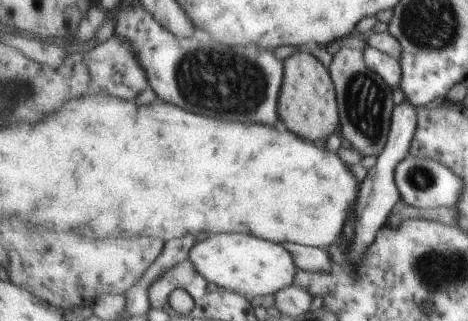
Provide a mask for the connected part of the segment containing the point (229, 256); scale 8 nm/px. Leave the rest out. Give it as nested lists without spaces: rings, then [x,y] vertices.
[[[245,234],[211,236],[193,246],[189,260],[214,285],[242,294],[248,299],[274,295],[282,288],[294,286],[299,270],[294,258],[281,244]]]

